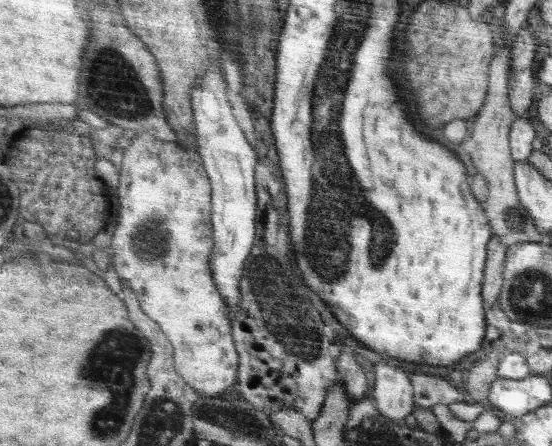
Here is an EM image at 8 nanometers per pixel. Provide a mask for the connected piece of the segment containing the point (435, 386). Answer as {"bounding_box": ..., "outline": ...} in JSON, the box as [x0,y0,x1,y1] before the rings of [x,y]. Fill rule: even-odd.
{"bounding_box":[403,362,470,410],"outline":[[[403,362],[413,385],[413,404],[416,408],[431,410],[434,405],[449,406],[459,401],[470,402],[462,387],[452,385],[439,376],[419,372],[418,367]]]}

